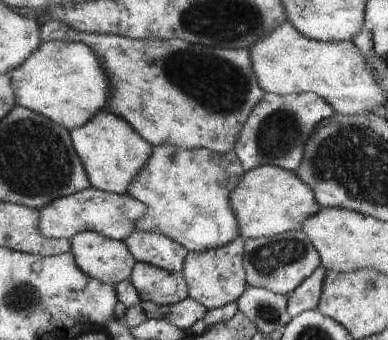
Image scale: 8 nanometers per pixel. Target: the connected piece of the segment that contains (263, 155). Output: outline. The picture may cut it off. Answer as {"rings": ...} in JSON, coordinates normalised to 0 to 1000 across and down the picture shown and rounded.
{"rings":[[[683,271],[670,306],[624,368],[601,444],[619,468],[631,506],[675,485],[706,485],[763,509],[784,474],[786,426],[817,376],[856,350],[866,326],[827,279],[773,274],[722,279]]]}

